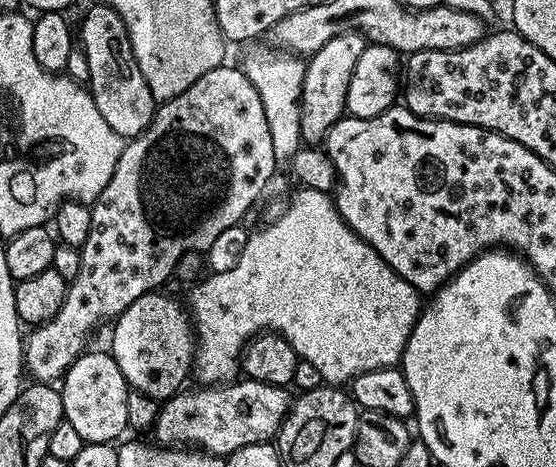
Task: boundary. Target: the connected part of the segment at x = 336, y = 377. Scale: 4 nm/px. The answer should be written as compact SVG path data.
M298 188L298 191L290 198L290 203L286 206L286 211L279 216L275 222L267 224L263 230L258 230L242 246L242 251L238 254L238 259L231 264L227 270L222 270L219 274L214 274L211 278L206 278L190 294L188 301L188 313L192 319L194 337L196 339L196 349L194 352L194 365L192 367L193 377L199 378L202 384L225 384L235 381L240 374L240 359L246 343L255 338L257 334L269 332L279 334L292 344L292 348L298 353L299 359L306 360L311 357L310 342L314 342L314 354L312 360L316 364L316 369L320 371L323 383L326 384L350 384L355 378L359 378L364 372L376 372L376 368L397 367L402 360L402 353L408 344L408 336L412 336L412 328L416 324L420 313L420 295L408 280L404 280L388 265L384 259L375 252L368 243L340 216L335 199L330 194L325 194L319 190L307 190Z

